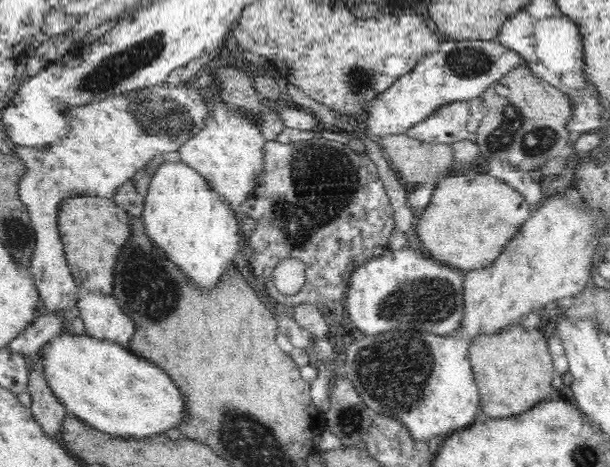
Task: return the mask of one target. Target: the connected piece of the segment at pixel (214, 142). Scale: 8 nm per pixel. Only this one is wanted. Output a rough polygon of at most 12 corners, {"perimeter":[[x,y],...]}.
{"perimeter":[[205,102],[178,152],[233,211],[263,168],[259,119]]}

